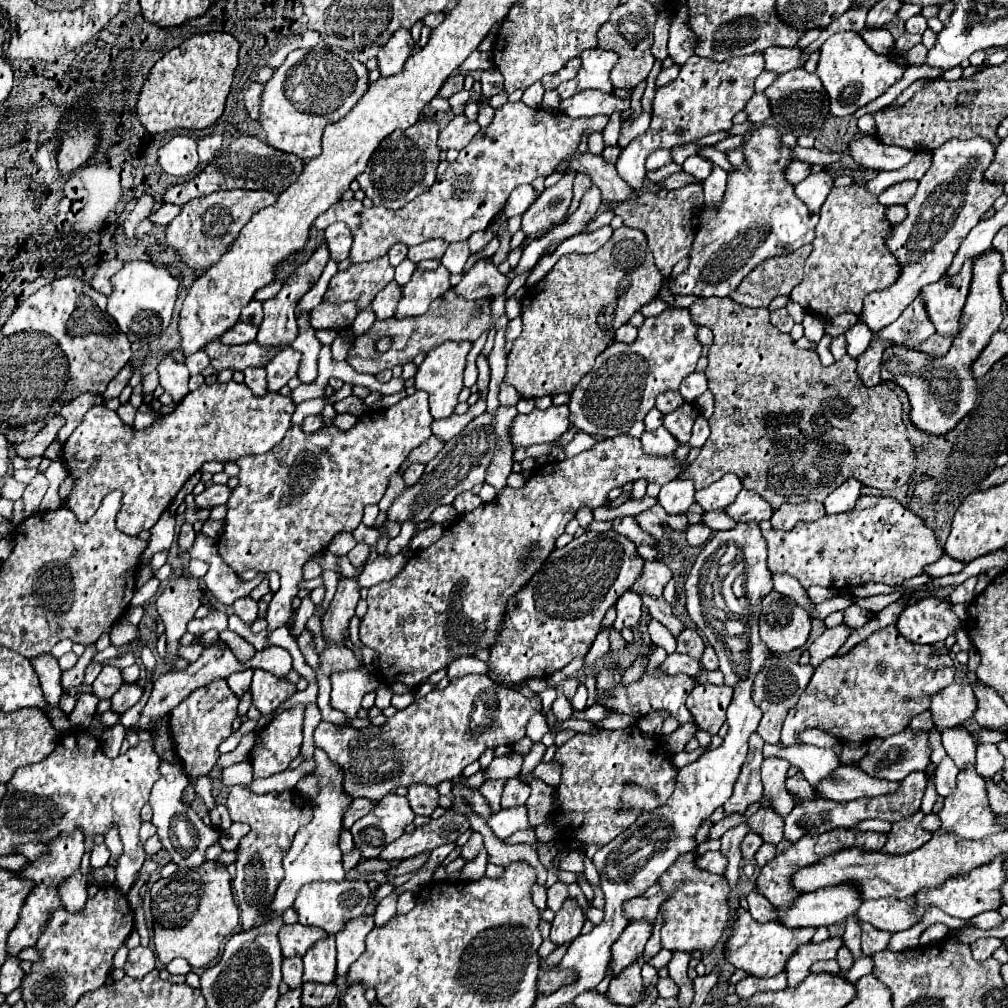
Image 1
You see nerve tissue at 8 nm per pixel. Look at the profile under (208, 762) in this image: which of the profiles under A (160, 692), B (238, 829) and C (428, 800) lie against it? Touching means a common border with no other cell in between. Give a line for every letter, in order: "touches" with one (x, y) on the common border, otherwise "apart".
A: touches (192, 692)
B: apart
C: apart

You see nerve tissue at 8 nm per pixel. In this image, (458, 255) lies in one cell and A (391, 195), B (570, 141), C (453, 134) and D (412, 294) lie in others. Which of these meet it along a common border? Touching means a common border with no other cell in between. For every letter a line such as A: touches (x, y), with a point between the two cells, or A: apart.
A: apart
B: touches (457, 241)
C: apart
D: touches (445, 267)

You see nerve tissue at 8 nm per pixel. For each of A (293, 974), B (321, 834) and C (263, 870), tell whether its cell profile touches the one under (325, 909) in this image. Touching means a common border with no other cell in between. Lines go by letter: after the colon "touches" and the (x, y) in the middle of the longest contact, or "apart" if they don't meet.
A: apart
B: touches (314, 881)
C: apart

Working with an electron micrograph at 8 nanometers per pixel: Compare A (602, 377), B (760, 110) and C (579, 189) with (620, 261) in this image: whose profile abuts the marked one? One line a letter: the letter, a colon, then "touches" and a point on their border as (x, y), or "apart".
A: touches (592, 366)
B: apart
C: apart

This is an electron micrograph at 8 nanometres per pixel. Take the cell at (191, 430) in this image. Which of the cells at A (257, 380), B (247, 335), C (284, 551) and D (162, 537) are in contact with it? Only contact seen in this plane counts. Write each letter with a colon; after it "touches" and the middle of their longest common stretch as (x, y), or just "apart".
A: touches (254, 393)
B: apart
C: touches (266, 452)
D: touches (158, 520)

